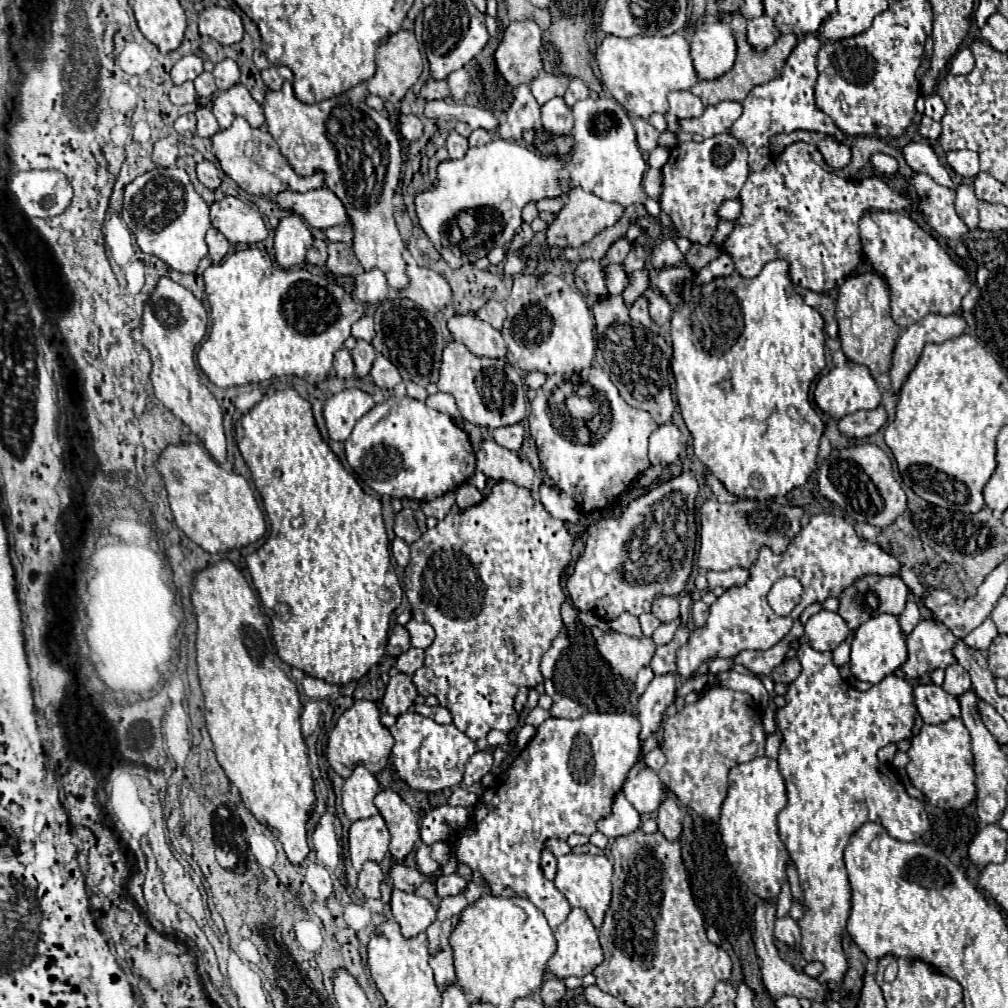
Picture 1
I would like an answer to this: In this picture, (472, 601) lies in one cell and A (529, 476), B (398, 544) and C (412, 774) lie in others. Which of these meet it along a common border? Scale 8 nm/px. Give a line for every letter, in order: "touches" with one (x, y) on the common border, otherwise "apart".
A: touches (515, 484)
B: touches (409, 557)
C: touches (464, 732)

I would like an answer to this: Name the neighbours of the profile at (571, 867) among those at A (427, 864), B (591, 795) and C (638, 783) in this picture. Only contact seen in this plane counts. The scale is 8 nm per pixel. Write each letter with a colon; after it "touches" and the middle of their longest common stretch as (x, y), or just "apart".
A: apart
B: touches (562, 893)
C: apart

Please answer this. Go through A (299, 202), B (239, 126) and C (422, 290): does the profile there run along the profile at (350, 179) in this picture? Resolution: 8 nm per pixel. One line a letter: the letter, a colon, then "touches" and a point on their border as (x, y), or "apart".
A: touches (342, 203)
B: touches (291, 163)
C: touches (409, 280)

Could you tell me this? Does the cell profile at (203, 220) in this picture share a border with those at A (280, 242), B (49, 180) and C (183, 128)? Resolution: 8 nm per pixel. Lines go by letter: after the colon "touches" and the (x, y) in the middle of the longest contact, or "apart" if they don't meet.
A: apart
B: apart
C: apart

